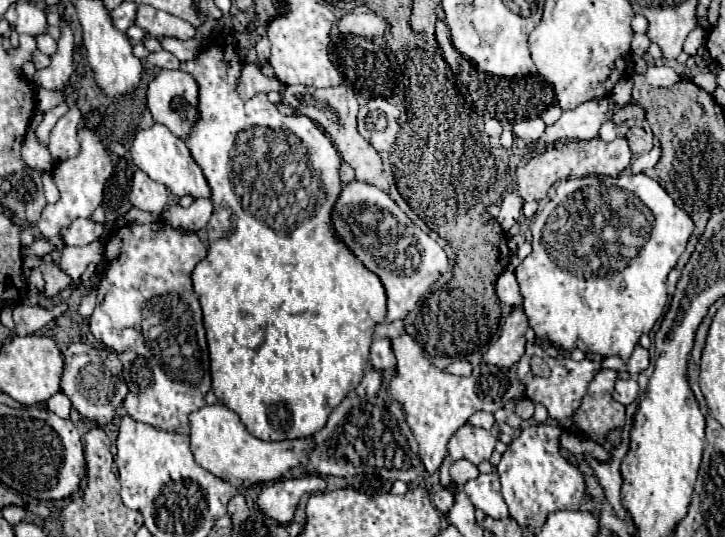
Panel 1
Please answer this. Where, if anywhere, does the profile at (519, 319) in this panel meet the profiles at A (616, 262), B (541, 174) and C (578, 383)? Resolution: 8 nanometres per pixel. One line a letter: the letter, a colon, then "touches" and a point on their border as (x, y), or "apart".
A: touches (526, 315)
B: apart
C: touches (522, 354)

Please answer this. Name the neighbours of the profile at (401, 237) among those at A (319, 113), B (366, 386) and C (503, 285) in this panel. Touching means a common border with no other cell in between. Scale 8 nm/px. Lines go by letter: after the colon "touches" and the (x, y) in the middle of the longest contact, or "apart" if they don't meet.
A: touches (373, 185)
B: apart
C: apart

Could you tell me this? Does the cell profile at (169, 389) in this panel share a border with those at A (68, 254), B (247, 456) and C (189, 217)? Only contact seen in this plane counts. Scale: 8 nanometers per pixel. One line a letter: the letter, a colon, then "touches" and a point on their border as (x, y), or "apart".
A: touches (103, 253)
B: touches (188, 418)
C: touches (179, 229)

